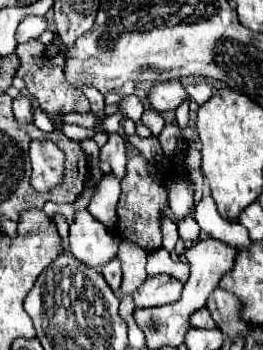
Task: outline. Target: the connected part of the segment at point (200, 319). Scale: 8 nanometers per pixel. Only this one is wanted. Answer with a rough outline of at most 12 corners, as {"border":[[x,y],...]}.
{"border":[[201,308],[193,314],[191,326],[213,328],[209,310]]}

